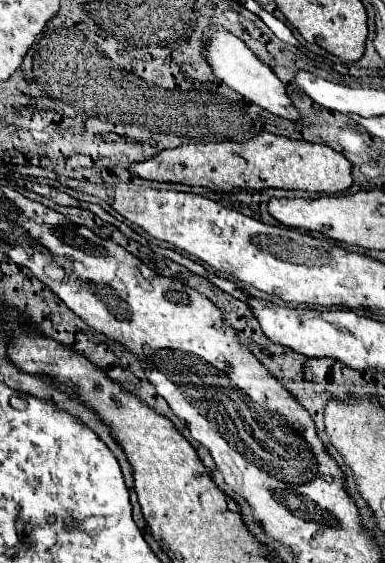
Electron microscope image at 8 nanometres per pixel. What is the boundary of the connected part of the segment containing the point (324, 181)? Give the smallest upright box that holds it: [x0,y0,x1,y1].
[129,132,353,194]

